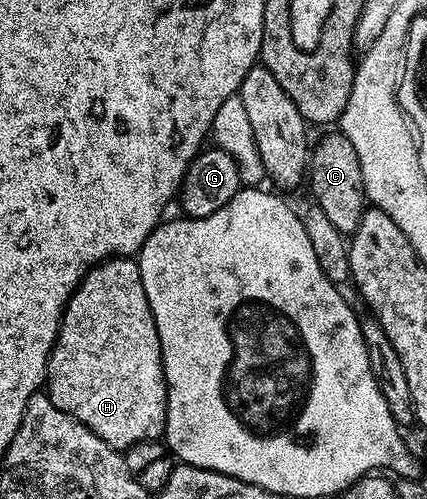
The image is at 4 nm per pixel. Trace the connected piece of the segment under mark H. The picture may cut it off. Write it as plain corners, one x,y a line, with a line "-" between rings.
117,256
95,265
69,298
59,333
47,363
45,394
77,422
81,422
110,448
126,450
137,442
160,439
167,431
167,379
163,373
161,342
145,298
138,259

